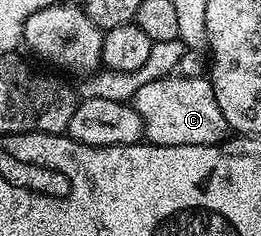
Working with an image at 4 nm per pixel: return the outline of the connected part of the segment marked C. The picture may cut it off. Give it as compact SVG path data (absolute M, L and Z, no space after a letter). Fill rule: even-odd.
M208 76L176 78L177 85L145 85L137 89L131 98L131 104L145 124L144 140L150 145L219 145L230 136L231 130L227 119L223 119L223 111L219 111L219 103L215 100L213 85Z

